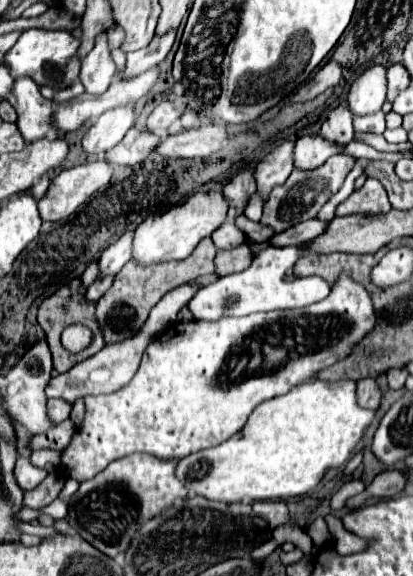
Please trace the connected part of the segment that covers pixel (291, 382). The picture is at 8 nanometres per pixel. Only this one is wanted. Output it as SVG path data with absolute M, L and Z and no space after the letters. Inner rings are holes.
M342 275L342 277L334 283L330 295L328 295L324 301L318 301L318 303L314 303L314 305L310 305L310 307L304 307L304 309L286 309L286 311L252 313L252 315L246 315L246 317L222 317L222 319L218 319L218 321L214 321L214 323L210 323L210 321L188 321L188 323L176 321L174 325L166 327L166 329L146 347L144 357L142 357L142 363L140 363L136 375L132 377L132 381L130 381L128 385L124 385L122 389L118 389L118 391L114 391L114 393L110 393L110 395L90 395L90 397L84 397L84 405L86 405L84 421L82 421L80 429L72 435L72 439L70 439L70 443L66 445L66 449L62 451L60 465L62 465L62 469L64 469L64 473L66 473L68 477L72 477L72 479L76 479L76 481L82 483L82 481L88 481L88 479L96 477L102 469L106 469L108 463L112 463L112 461L116 461L116 459L120 459L120 457L126 457L126 455L130 455L130 453L150 453L150 455L154 455L154 457L158 457L158 459L182 459L182 457L186 457L186 455L190 455L190 453L196 453L196 451L202 451L202 449L208 449L208 447L216 447L216 445L224 443L226 439L230 439L234 433L238 433L238 431L244 427L248 415L252 413L252 409L254 409L256 405L260 405L262 401L272 399L272 397L276 397L276 395L288 393L292 387L296 387L296 385L300 385L300 383L304 383L304 381L314 379L314 375L316 375L320 369L330 367L334 361L344 359L344 357L350 353L350 349L354 349L354 345L356 345L366 333L372 331L374 321L376 321L376 317L374 317L374 309L372 309L372 299L370 299L370 295L366 293L366 289L364 289L360 283L356 283L356 281L350 279L348 275Z

